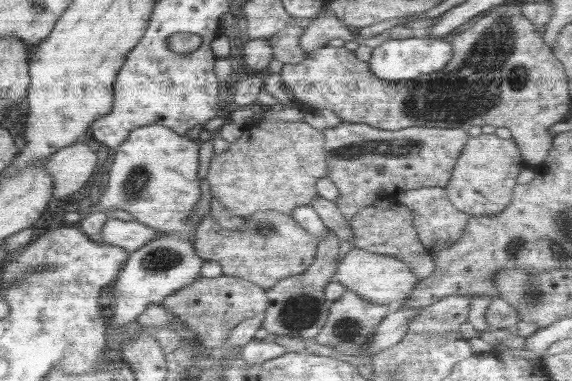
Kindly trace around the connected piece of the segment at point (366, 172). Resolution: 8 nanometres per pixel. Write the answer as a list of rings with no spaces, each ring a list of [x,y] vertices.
[[[342,121],[335,127],[320,131],[325,138],[328,179],[339,192],[336,206],[349,224],[357,213],[374,201],[423,187],[444,189],[449,184],[455,164],[469,139],[467,131],[458,127],[413,126],[389,131],[369,124]]]

